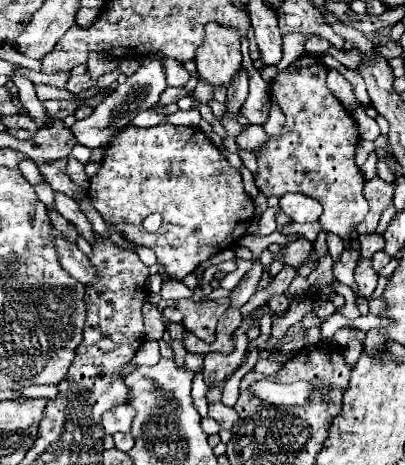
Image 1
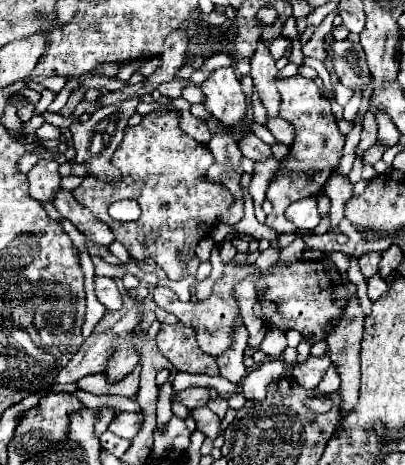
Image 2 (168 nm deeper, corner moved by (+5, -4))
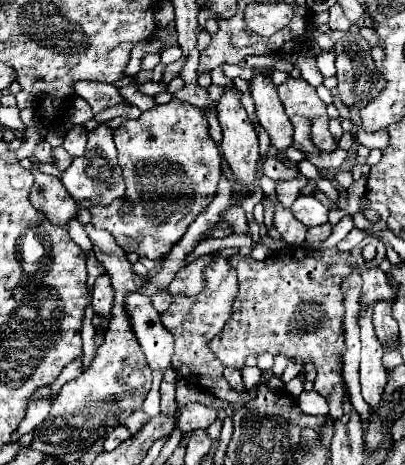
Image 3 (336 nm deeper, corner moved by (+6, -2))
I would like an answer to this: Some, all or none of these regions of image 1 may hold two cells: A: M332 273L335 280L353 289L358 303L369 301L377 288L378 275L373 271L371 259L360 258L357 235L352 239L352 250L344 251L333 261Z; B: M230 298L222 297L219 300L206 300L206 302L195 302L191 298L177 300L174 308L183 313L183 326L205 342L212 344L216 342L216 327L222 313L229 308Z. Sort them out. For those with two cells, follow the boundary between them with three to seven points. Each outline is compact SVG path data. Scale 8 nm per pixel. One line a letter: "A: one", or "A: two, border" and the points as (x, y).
A: two, border (359, 257), (353, 270), (355, 293)
B: one

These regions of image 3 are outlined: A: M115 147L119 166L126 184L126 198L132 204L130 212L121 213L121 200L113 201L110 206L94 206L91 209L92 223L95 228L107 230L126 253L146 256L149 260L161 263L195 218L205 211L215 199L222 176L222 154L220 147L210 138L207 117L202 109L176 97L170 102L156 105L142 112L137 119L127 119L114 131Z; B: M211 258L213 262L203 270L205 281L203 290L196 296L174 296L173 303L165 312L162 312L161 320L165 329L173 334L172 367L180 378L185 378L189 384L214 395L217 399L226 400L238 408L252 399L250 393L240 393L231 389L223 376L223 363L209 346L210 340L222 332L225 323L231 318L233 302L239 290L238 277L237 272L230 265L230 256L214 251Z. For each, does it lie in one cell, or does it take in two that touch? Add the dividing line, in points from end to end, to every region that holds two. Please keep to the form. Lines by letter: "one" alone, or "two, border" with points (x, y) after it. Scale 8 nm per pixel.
A: one
B: one

